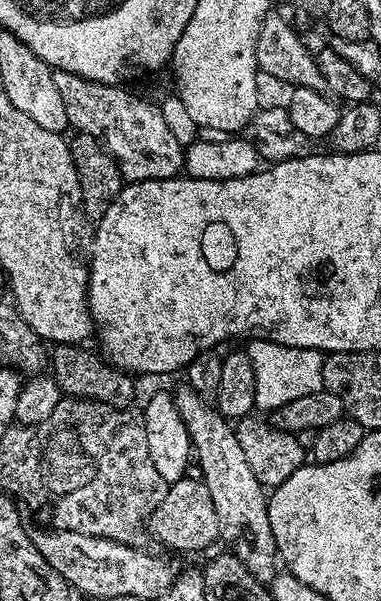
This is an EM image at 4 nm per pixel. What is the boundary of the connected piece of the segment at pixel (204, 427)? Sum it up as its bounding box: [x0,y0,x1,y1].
[173,385,280,585]

